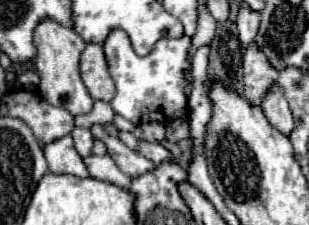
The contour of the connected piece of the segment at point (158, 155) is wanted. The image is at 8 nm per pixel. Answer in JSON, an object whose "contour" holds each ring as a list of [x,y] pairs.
{"contour":[[[139,141],[139,153],[153,163],[161,163],[163,159],[169,159],[171,153],[161,145],[161,143],[149,143],[149,141]]]}

